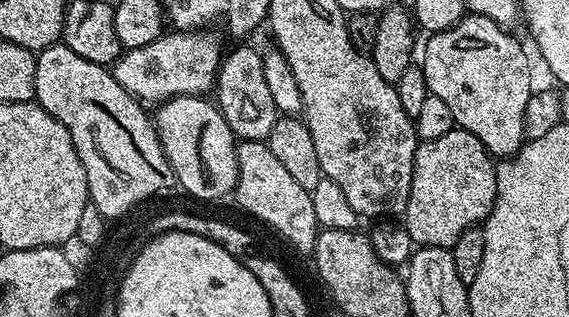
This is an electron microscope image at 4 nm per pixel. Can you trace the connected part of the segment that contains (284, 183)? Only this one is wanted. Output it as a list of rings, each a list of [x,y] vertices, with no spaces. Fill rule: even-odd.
[[[247,139],[237,145],[237,190],[235,200],[249,215],[278,231],[293,247],[305,253],[312,252],[317,244],[319,228],[315,208],[311,206],[309,191],[287,173],[287,168],[271,153],[268,142]]]

